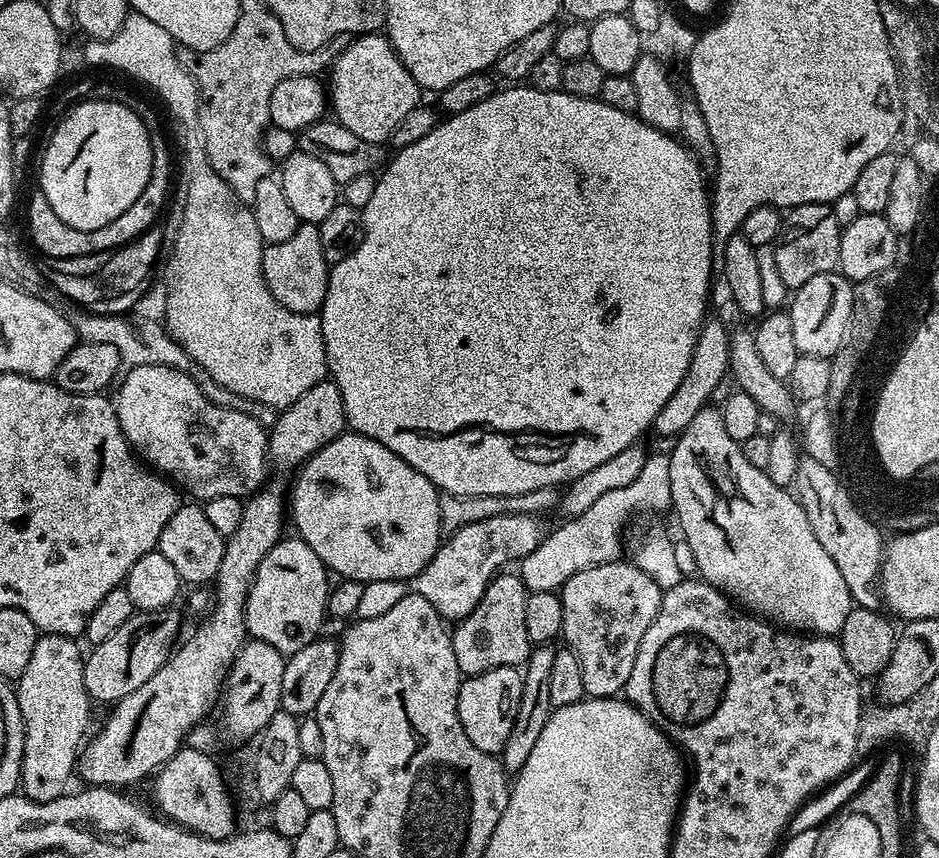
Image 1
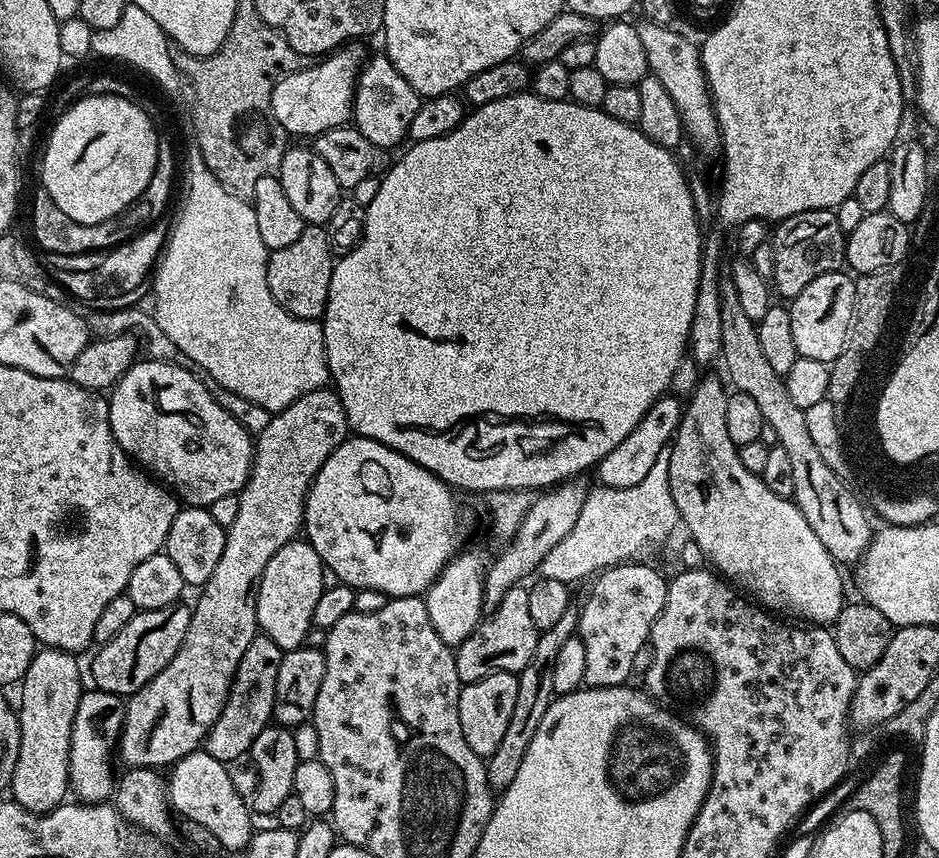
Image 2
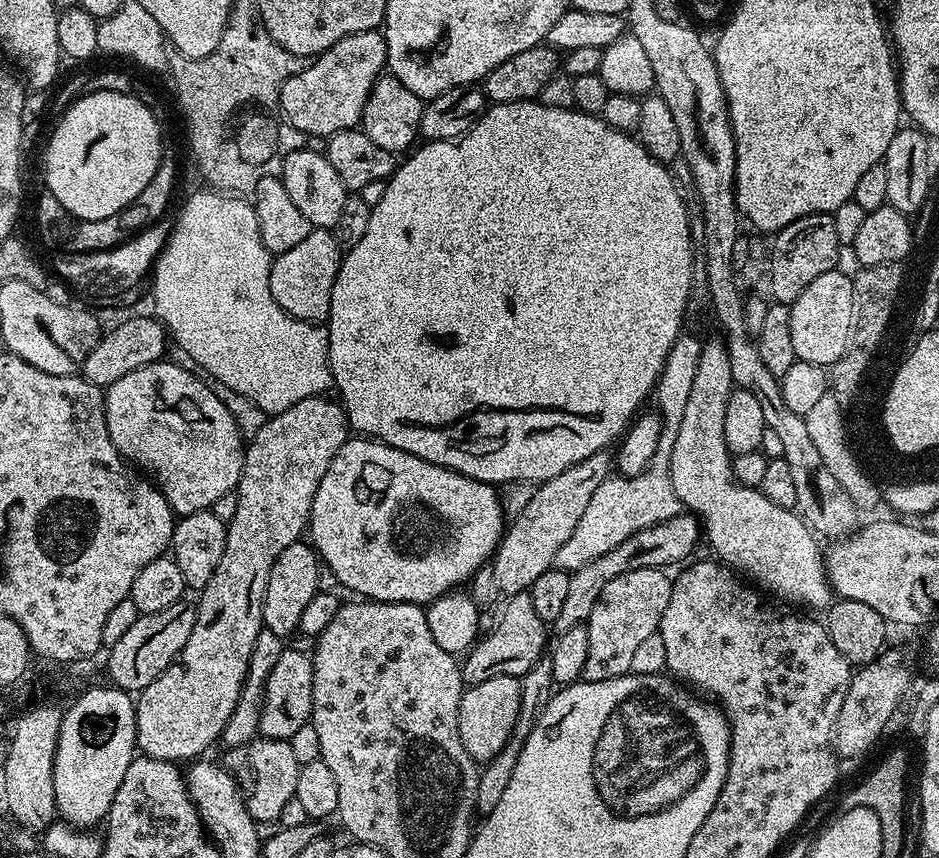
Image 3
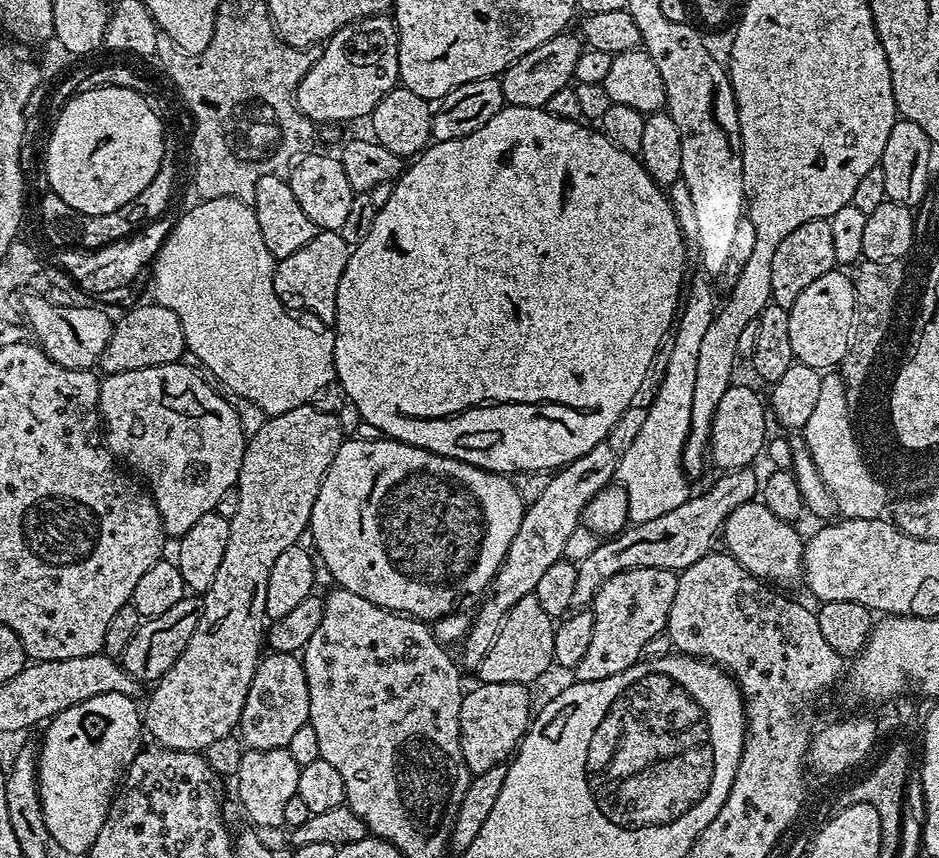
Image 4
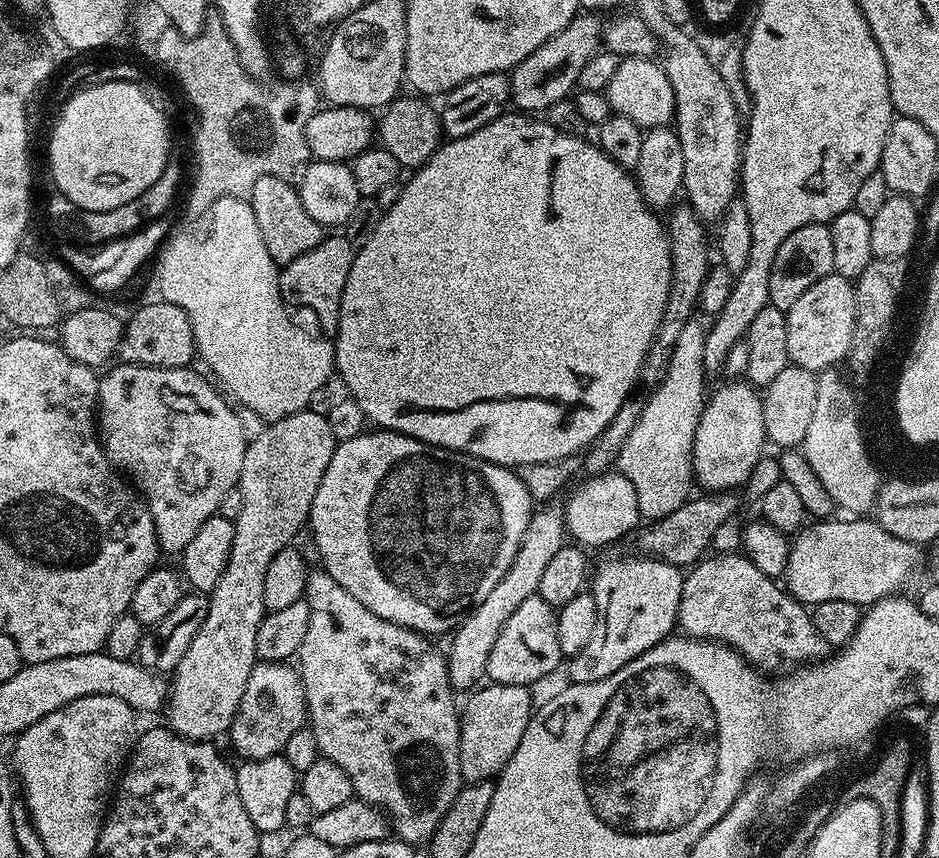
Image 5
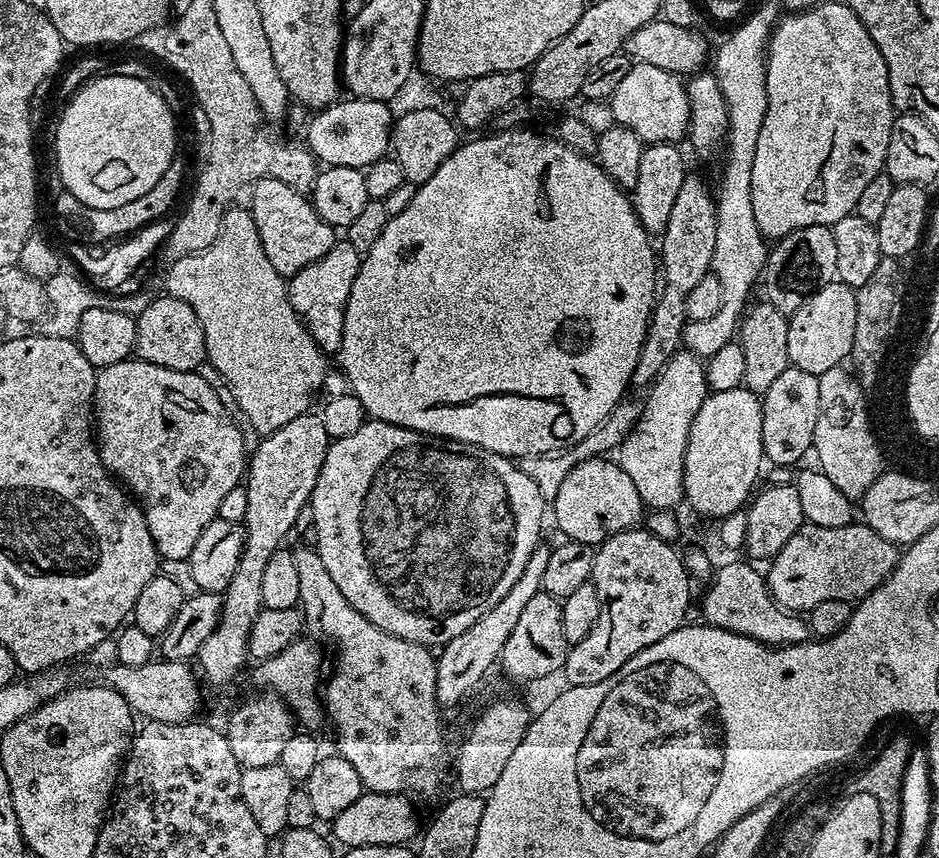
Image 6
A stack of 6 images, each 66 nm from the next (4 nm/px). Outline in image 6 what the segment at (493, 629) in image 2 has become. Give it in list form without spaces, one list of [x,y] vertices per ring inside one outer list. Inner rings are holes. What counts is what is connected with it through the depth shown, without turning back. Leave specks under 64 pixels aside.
[[[538,591],[523,607],[514,630],[506,640],[499,656],[499,667],[504,667],[508,676],[516,680],[536,680],[539,676],[552,676],[561,671],[568,657],[570,645],[562,630],[563,603],[546,591]]]

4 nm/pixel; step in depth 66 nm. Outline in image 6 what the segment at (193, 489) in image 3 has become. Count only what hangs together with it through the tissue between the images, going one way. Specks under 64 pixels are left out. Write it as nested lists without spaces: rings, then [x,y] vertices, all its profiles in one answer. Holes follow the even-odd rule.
[[[139,358],[119,360],[99,369],[96,373],[96,395],[94,397],[94,439],[100,449],[100,460],[113,477],[137,501],[142,502],[146,526],[150,530],[152,540],[156,544],[156,551],[161,557],[168,560],[187,561],[188,555],[194,550],[194,542],[198,542],[198,534],[210,526],[212,520],[220,515],[222,498],[226,498],[227,492],[234,490],[246,476],[246,452],[244,456],[244,436],[232,425],[228,412],[224,409],[222,401],[216,397],[216,392],[211,383],[200,374],[199,371],[179,372],[163,368],[157,364],[151,364]]]

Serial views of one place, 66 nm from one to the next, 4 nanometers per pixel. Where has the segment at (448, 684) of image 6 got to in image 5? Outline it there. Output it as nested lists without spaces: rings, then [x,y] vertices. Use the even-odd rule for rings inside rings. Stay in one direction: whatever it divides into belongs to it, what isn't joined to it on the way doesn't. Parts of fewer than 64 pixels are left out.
[[[559,505],[552,506],[548,510],[539,509],[533,513],[530,526],[523,535],[522,546],[519,547],[510,570],[503,576],[502,581],[494,586],[485,601],[463,617],[451,637],[452,646],[447,651],[446,659],[448,681],[455,691],[471,691],[480,682],[478,680],[485,677],[486,663],[489,662],[490,651],[497,642],[502,626],[526,598],[537,593],[537,586],[542,580],[547,563],[564,546],[565,540],[563,509]]]

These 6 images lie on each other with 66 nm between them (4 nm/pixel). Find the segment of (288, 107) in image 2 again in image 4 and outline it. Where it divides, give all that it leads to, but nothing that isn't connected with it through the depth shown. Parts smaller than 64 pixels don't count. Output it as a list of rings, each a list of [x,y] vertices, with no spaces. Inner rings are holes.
[[[381,14],[378,16],[367,16],[366,18],[356,21],[355,24],[342,26],[329,38],[323,47],[319,49],[319,52],[315,59],[313,59],[310,70],[301,78],[300,85],[296,87],[297,110],[300,111],[306,119],[315,122],[317,125],[340,124],[343,120],[360,120],[363,116],[364,119],[371,117],[374,106],[378,106],[378,102],[382,102],[382,98],[386,98],[386,94],[390,94],[390,90],[397,87],[400,78],[400,71],[398,70],[398,30],[396,29],[395,19],[393,19],[391,15]]]

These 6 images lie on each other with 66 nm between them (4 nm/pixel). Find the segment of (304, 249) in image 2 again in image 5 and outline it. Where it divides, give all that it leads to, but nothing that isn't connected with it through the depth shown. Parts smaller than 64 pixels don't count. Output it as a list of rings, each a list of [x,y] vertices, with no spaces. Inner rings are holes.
[[[328,234],[324,241],[314,250],[294,258],[294,262],[283,265],[279,269],[280,295],[285,301],[301,304],[316,315],[320,323],[319,331],[334,334],[340,325],[340,307],[342,306],[342,290],[346,286],[346,278],[350,274],[350,266],[356,257],[356,248],[348,241],[347,235]]]

